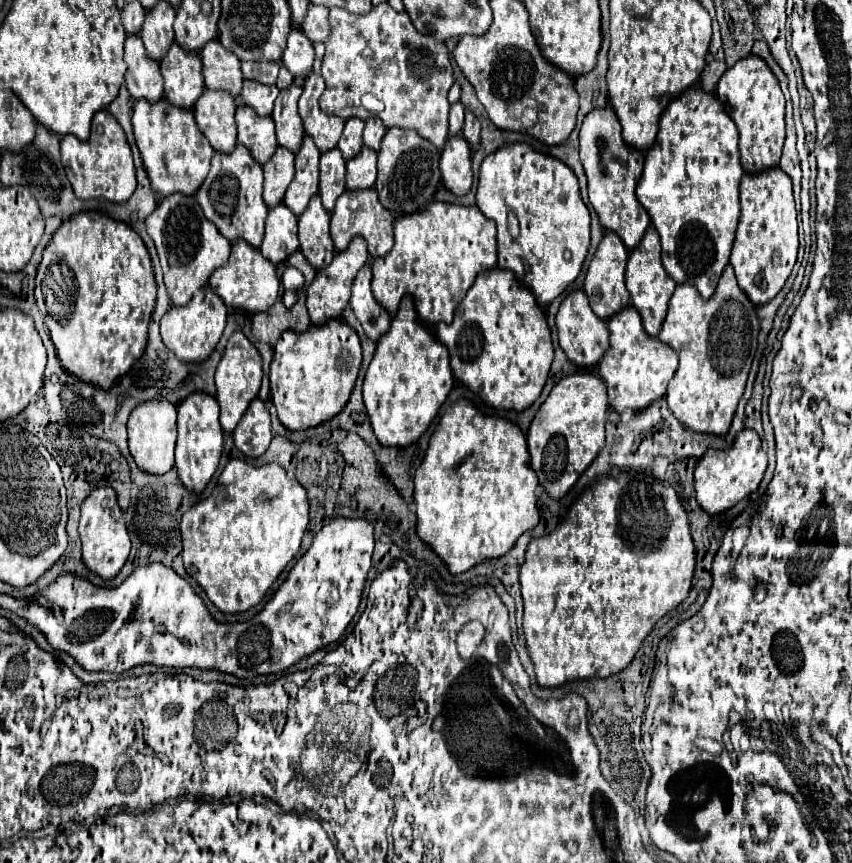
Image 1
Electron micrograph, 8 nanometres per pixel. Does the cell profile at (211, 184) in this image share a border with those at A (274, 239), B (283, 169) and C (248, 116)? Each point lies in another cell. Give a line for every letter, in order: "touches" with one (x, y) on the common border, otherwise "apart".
A: touches (264, 228)
B: touches (262, 188)
C: touches (249, 153)

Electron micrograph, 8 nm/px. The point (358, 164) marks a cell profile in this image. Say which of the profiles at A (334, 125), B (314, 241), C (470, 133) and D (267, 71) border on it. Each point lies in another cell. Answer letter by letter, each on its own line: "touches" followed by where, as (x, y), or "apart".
A: apart
B: apart
C: apart
D: apart

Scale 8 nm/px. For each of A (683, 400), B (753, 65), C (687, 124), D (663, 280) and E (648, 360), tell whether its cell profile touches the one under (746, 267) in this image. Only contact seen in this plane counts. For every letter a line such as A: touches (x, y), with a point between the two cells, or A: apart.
A: touches (740, 287)
B: touches (761, 171)
C: touches (738, 219)
D: apart
E: apart

